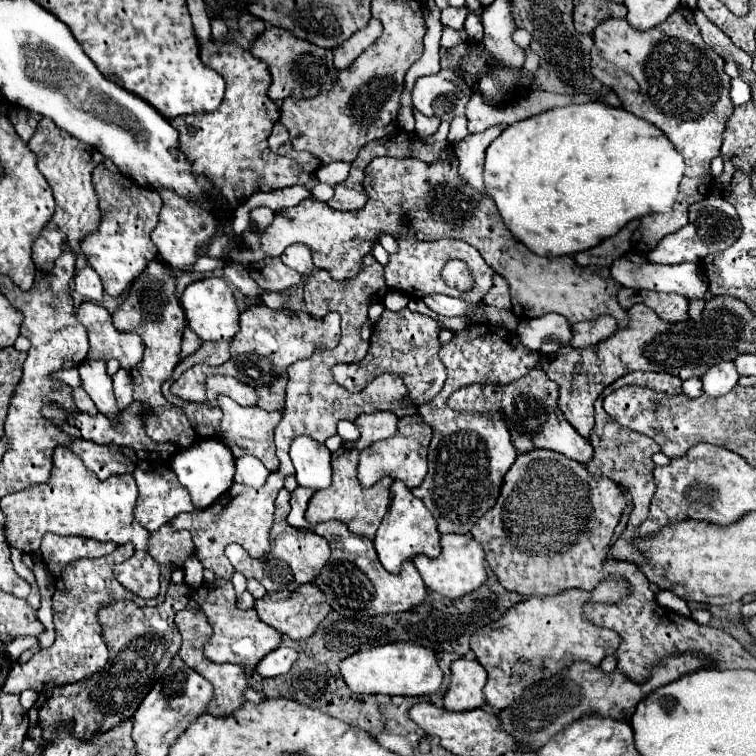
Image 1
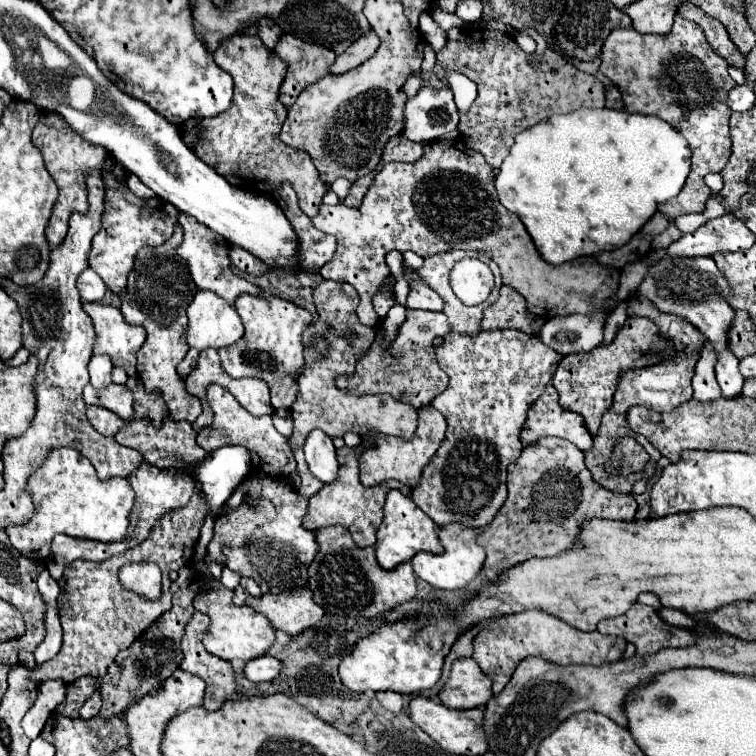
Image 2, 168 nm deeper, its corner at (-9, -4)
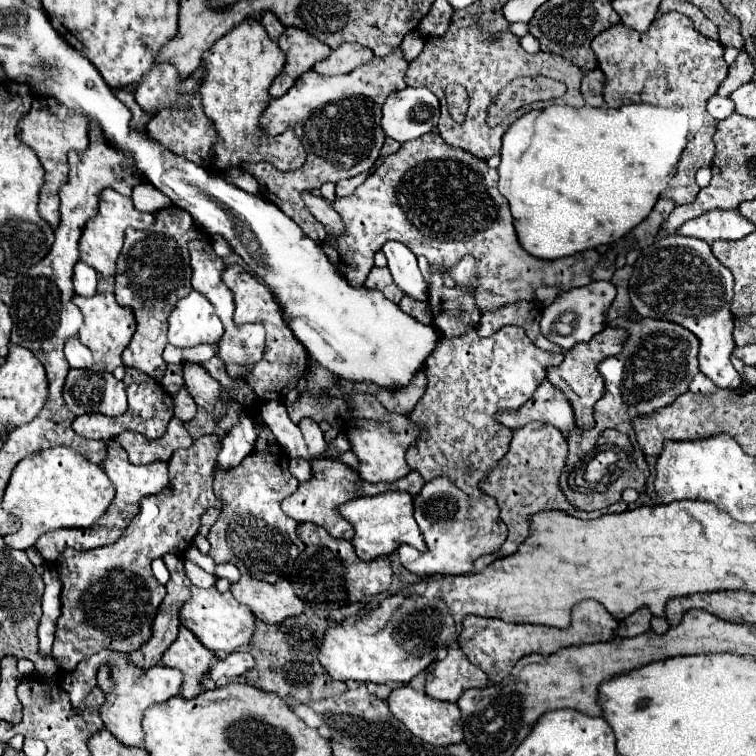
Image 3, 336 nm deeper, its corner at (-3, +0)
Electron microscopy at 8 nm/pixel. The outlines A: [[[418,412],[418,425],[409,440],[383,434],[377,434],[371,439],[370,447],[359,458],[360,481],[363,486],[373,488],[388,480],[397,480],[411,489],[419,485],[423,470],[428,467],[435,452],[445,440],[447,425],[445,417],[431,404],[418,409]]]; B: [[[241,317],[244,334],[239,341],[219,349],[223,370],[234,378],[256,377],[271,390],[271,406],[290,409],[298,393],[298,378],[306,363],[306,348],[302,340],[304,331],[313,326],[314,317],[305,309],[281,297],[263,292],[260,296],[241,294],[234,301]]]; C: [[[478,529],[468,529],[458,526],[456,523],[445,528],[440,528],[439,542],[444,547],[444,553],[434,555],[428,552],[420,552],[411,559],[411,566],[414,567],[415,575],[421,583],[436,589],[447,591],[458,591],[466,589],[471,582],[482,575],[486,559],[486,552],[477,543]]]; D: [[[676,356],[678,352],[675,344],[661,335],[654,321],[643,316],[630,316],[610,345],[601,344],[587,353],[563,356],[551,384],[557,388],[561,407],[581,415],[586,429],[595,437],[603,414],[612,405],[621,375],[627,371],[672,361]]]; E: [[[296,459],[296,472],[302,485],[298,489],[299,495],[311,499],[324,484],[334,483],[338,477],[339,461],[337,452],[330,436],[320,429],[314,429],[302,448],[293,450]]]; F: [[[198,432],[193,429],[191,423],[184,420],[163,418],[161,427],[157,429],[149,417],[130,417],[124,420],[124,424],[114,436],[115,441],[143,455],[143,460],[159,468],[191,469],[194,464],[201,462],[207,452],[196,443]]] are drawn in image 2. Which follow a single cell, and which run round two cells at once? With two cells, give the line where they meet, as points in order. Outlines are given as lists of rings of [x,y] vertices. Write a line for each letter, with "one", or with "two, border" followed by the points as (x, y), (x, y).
A: one
B: one
C: one
D: one
E: two, border (302, 448), (303, 461), (307, 471), (324, 483)
F: one

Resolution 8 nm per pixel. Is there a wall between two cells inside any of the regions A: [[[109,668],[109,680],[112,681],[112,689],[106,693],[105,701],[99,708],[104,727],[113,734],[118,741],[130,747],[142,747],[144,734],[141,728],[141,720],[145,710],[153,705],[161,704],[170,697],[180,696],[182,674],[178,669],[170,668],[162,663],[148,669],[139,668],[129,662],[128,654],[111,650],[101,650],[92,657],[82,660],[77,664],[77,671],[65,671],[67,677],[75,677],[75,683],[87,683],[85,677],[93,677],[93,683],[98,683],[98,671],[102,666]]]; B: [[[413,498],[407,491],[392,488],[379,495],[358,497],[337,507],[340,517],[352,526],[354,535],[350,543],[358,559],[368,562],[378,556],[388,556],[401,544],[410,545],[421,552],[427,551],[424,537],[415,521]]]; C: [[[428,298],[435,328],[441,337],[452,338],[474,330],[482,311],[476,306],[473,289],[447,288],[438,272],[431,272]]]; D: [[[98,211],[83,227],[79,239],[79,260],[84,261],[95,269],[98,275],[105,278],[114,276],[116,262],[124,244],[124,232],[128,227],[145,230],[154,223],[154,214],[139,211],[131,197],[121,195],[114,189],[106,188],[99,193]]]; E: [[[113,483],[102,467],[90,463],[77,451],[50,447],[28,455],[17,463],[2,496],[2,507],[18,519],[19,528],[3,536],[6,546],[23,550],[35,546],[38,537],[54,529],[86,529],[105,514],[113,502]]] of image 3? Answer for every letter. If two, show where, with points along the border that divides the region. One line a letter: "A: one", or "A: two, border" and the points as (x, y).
A: one
B: one
C: one
D: one
E: one

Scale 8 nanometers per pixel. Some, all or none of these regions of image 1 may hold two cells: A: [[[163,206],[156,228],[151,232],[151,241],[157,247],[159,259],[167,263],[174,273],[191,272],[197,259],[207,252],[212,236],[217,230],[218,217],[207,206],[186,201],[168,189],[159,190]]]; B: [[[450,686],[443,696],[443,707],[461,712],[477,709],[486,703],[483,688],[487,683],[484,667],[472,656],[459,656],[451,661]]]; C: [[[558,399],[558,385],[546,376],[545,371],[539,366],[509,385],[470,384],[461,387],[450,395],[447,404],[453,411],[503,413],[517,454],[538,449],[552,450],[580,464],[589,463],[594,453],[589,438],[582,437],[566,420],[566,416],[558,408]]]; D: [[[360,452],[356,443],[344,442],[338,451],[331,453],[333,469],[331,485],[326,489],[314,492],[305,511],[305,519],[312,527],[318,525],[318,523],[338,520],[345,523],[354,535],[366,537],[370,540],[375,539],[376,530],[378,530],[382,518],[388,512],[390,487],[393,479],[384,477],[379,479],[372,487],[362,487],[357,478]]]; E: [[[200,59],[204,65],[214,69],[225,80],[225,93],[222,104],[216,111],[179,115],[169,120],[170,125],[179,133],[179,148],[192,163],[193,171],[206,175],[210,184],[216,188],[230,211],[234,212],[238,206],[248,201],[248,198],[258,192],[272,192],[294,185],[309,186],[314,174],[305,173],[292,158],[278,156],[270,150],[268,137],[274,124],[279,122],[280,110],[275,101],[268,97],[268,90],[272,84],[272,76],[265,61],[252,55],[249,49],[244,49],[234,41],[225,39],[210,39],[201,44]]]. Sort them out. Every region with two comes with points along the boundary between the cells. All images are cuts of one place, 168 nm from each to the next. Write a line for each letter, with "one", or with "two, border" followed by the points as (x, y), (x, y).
A: one
B: one
C: one
D: one
E: one

